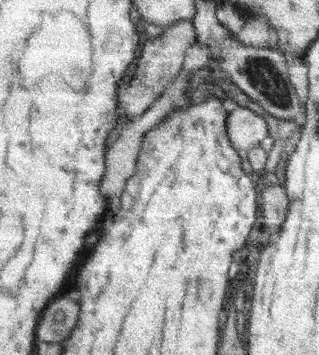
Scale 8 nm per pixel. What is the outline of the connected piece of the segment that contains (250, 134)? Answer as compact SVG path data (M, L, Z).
M239 105L228 112L226 129L231 146L234 146L237 151L255 148L263 138L268 136L266 120L256 112Z

